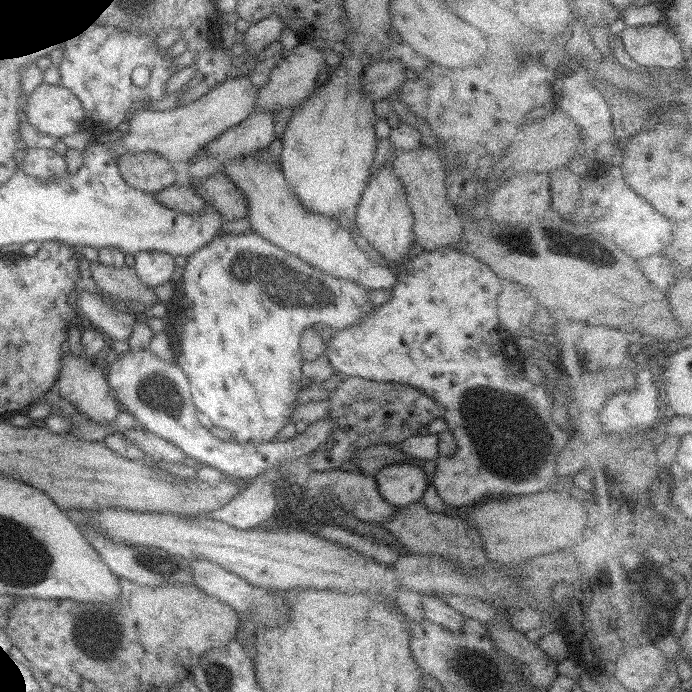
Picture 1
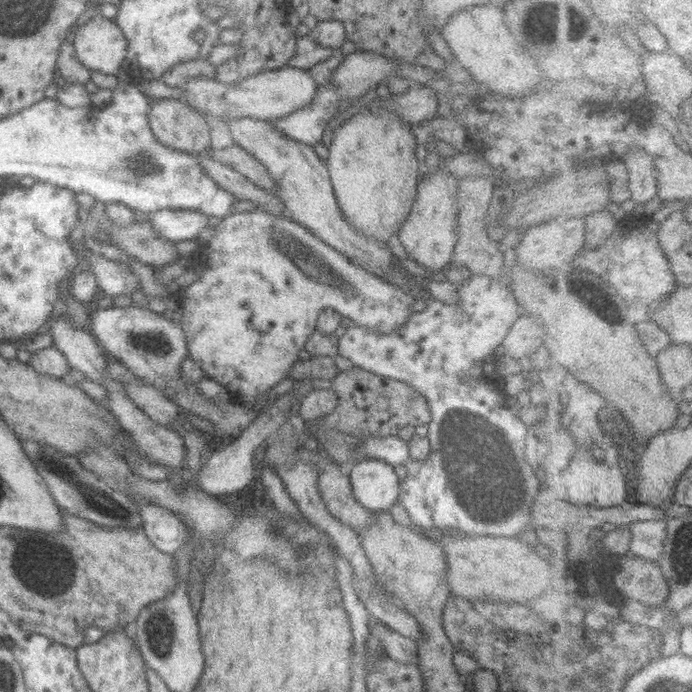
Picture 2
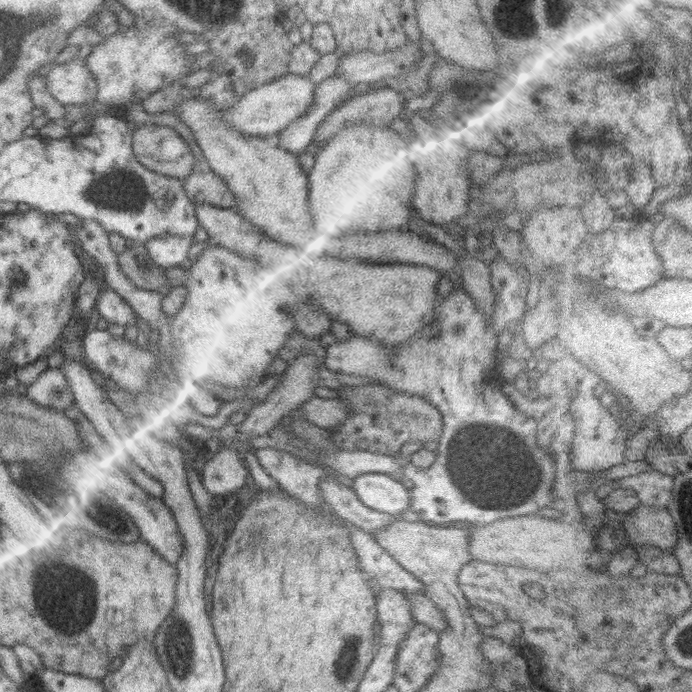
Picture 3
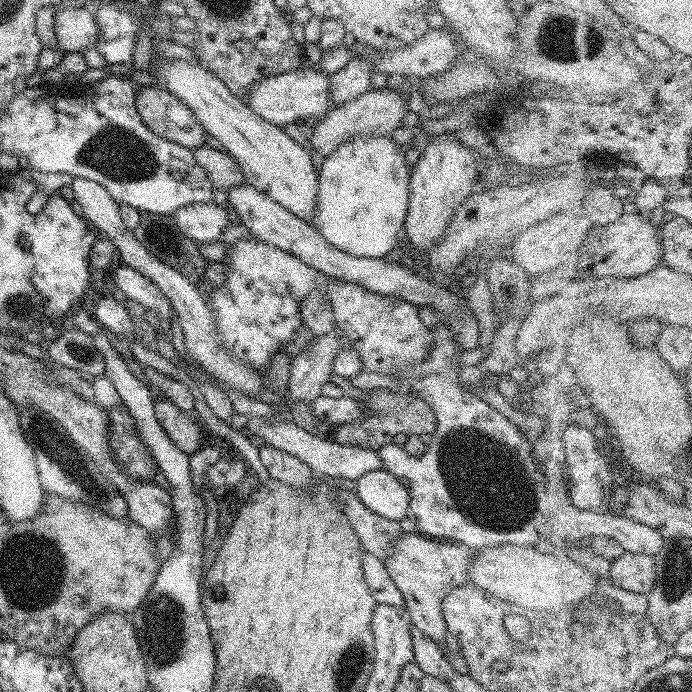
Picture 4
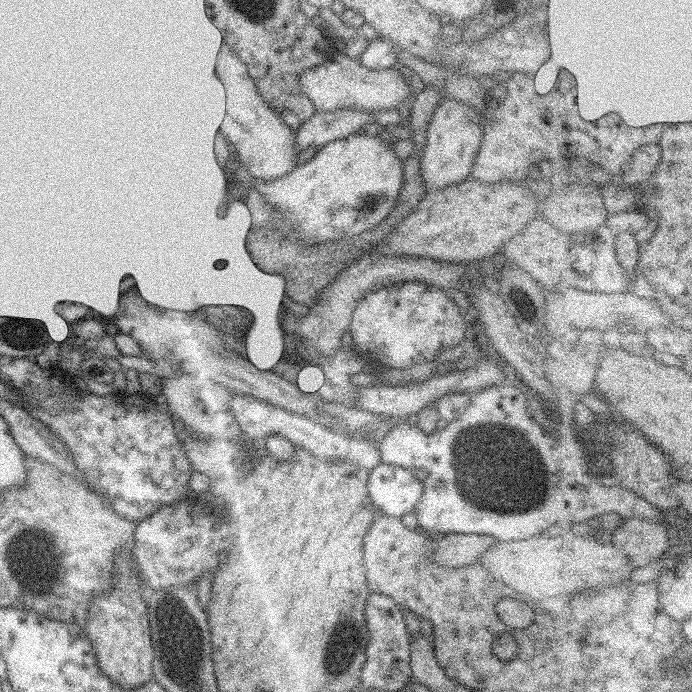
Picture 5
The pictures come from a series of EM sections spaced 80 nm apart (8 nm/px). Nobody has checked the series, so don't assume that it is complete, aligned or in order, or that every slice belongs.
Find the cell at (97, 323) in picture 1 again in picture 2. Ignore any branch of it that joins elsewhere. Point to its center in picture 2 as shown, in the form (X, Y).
(113, 279)

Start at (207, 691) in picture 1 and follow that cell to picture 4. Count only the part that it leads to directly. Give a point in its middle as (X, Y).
(176, 645)

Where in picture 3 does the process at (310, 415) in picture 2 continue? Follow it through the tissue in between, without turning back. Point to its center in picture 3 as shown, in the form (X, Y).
(323, 413)

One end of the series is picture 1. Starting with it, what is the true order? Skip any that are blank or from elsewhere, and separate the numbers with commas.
1, 2, 3, 4, 5

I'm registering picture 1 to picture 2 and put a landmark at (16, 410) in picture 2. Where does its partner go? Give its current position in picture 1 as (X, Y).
(44, 474)

